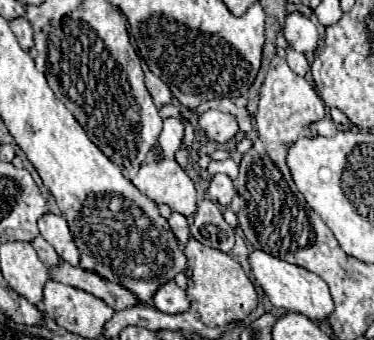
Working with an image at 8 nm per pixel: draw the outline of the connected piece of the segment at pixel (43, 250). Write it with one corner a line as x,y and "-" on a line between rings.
41,236
33,238
33,240
31,240
31,246
37,250
37,254
39,254
39,258
41,258
41,262
43,262
45,266
55,266
55,264
59,264
61,258
57,256
55,248
53,248
49,242
45,242

